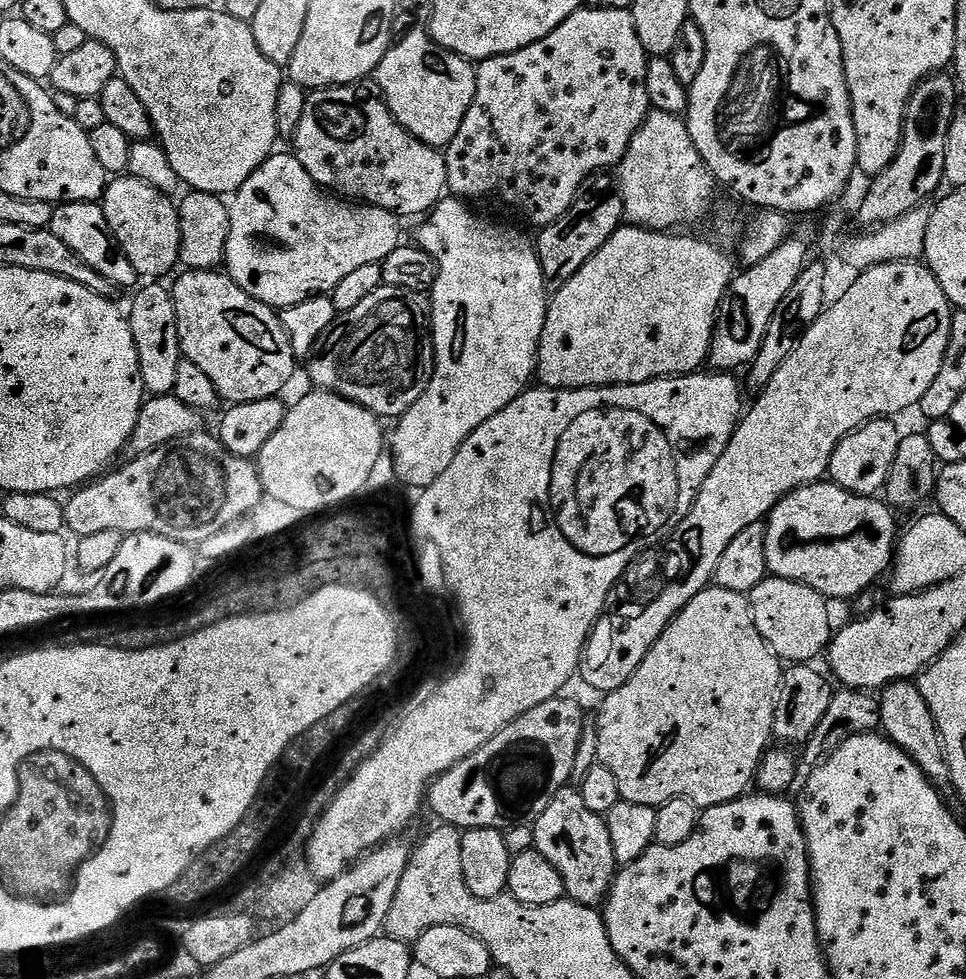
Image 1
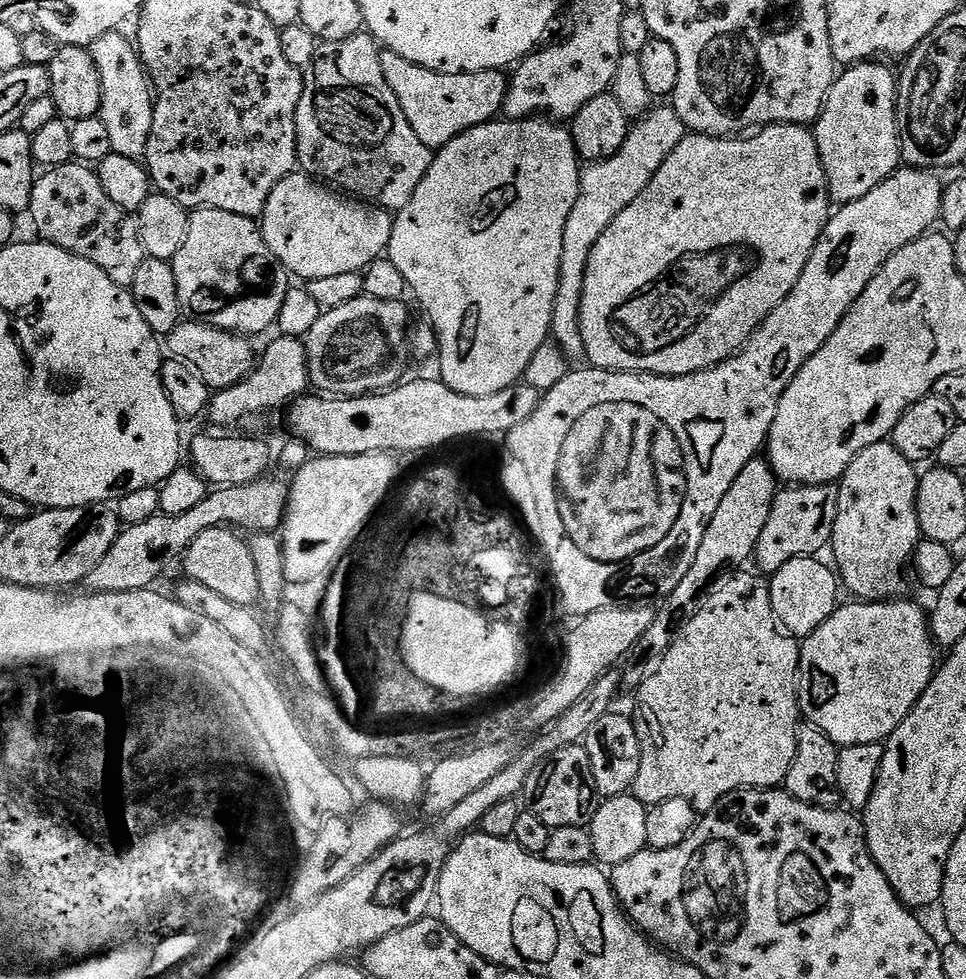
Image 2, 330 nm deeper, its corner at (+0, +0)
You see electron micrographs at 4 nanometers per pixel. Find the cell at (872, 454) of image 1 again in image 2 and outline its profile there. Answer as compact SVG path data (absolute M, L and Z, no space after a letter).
M890 442L875 444L874 446L866 446L866 450L862 450L862 454L858 454L858 458L854 458L854 462L850 462L848 469L844 471L843 476L838 481L838 514L834 518L834 530L832 531L832 543L830 545L830 553L836 559L834 563L835 571L838 573L838 580L845 589L848 588L853 592L855 599L860 602L883 602L885 600L895 600L903 597L904 592L904 568L909 567L910 561L916 546L920 543L922 537L920 527L918 526L918 514L916 513L916 491L920 485L918 479L917 465L911 460L907 460L898 449Z

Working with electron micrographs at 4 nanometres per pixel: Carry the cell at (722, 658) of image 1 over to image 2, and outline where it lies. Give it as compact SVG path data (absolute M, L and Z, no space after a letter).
M737 570L730 578L712 585L712 593L706 598L706 602L697 610L694 618L684 623L682 630L674 638L670 650L666 650L666 654L659 657L657 664L660 665L657 666L656 672L649 671L638 689L640 697L636 700L634 723L640 743L640 769L630 792L631 795L637 796L645 806L661 804L670 798L682 798L690 802L690 806L695 808L697 813L707 814L716 807L721 798L729 796L731 792L737 792L743 788L779 789L794 762L796 729L802 724L798 703L801 645L793 637L785 634L776 623L776 615L770 598L771 583L763 575L748 571Z

